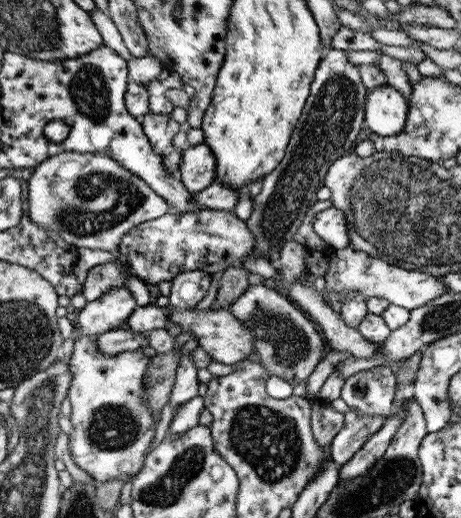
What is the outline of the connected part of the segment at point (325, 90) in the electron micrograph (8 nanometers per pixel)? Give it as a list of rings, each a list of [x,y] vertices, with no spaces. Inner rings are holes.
[[[344,50],[324,51],[283,158],[269,174],[261,178],[260,191],[252,197],[251,212],[244,222],[254,243],[252,253],[241,257],[236,264],[249,271],[249,274],[257,274],[261,278],[276,277],[272,262],[277,262],[281,247],[292,240],[307,209],[317,201],[315,192],[324,186],[328,166],[336,158],[351,152],[365,132],[363,123],[367,90],[361,84],[358,66],[347,60]]]

